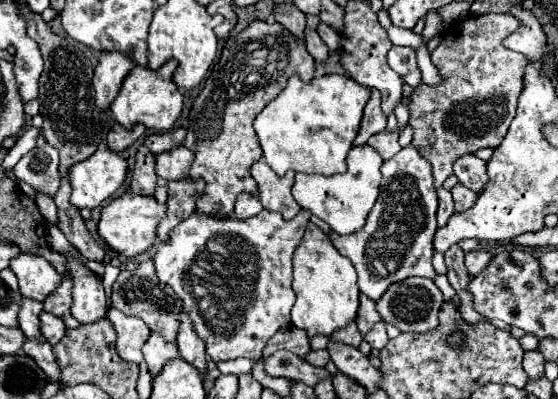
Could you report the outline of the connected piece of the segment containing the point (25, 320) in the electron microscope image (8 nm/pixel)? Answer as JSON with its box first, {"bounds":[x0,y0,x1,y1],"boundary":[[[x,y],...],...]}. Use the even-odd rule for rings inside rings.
{"bounds":[19,298,45,340],"boundary":[[[21,298],[23,304],[19,304],[19,328],[27,334],[27,336],[33,336],[33,338],[39,338],[39,340],[45,340],[41,334],[39,334],[39,314],[43,312],[43,304],[37,302],[37,300],[25,300]]]}

